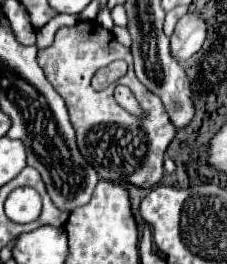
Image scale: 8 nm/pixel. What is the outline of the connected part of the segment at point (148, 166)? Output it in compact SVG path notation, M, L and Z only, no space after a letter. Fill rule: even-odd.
M77 22L75 26L59 28L53 46L41 50L37 58L51 86L65 100L69 120L77 134L79 152L97 170L99 178L109 182L133 184L145 190L157 186L159 180L163 178L163 154L175 136L175 126L171 126L171 120L167 118L167 112L163 110L159 98L137 80L129 48L119 44L115 36L97 22ZM115 60L125 60L129 64L129 72L123 76L121 84L133 90L137 102L147 112L145 120L137 120L115 102L113 98L115 84L111 84L101 92L95 92L91 88L93 74Z

